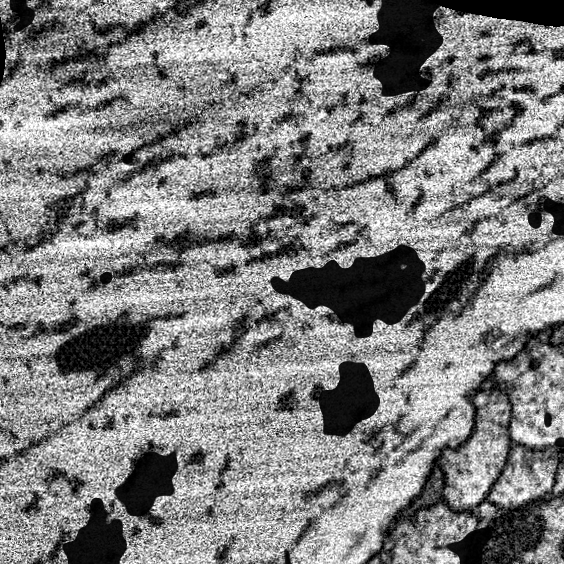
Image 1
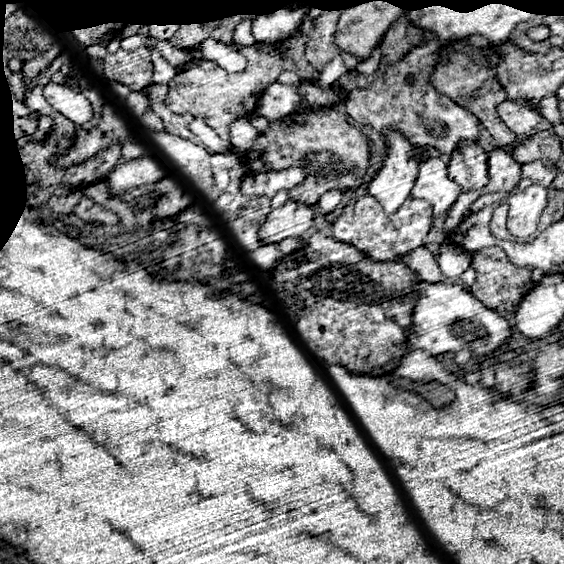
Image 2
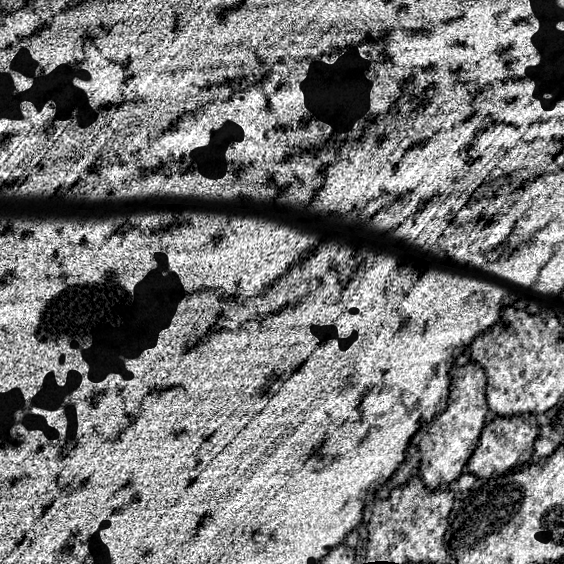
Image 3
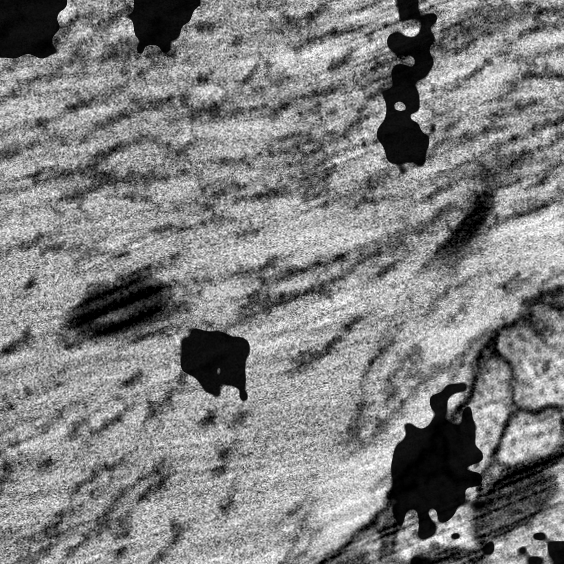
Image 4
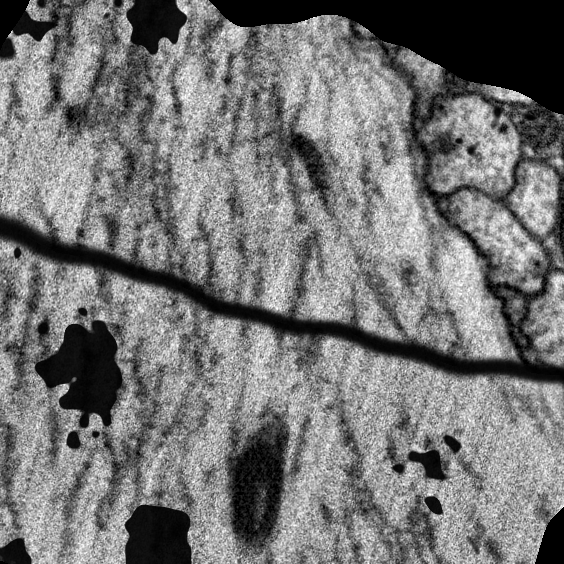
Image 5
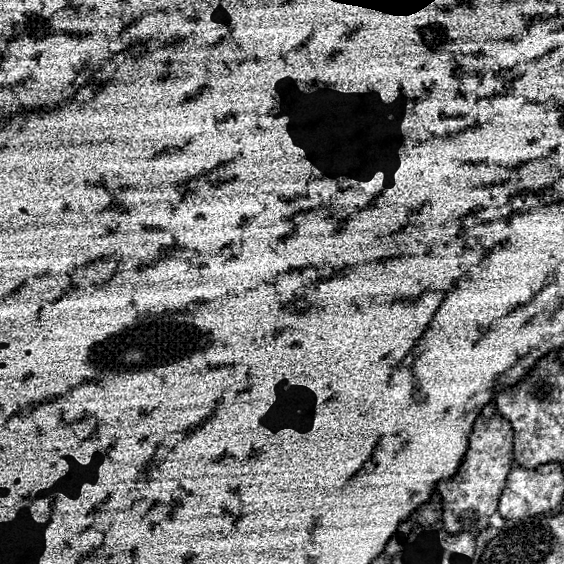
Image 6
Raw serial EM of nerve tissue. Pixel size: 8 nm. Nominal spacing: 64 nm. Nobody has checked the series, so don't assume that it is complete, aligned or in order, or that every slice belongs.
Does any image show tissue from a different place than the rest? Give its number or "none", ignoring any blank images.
2

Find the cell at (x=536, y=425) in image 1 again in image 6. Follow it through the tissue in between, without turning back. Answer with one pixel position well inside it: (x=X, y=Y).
(x=551, y=422)

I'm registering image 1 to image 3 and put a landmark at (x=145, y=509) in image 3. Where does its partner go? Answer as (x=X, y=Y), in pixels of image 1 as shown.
(x=170, y=529)

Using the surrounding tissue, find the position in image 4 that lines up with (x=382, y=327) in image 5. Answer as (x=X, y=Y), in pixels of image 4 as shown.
(x=363, y=347)

